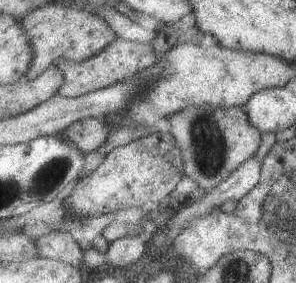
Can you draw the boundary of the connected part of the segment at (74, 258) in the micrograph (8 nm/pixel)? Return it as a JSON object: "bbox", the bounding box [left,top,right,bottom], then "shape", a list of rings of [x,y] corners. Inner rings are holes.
{"bbox":[37,231,85,267],"shape":[[[52,231],[37,238],[37,249],[43,258],[53,258],[79,267],[84,264],[85,250],[69,232]]]}

